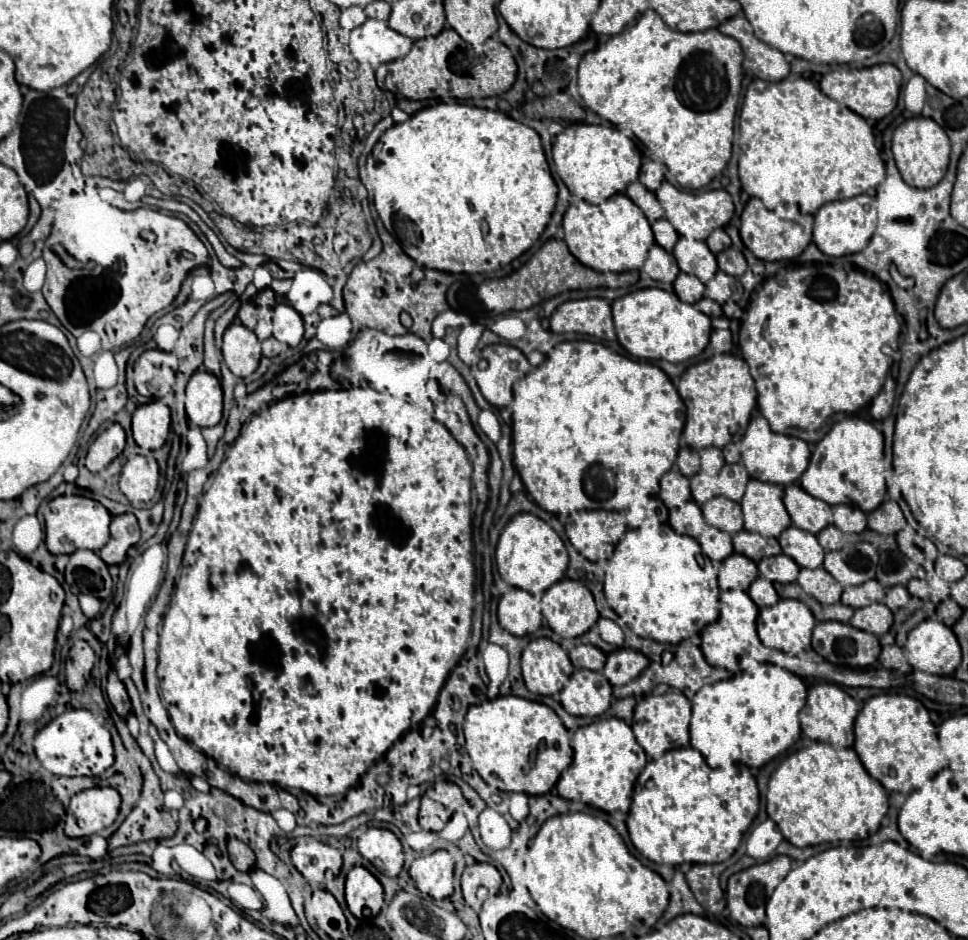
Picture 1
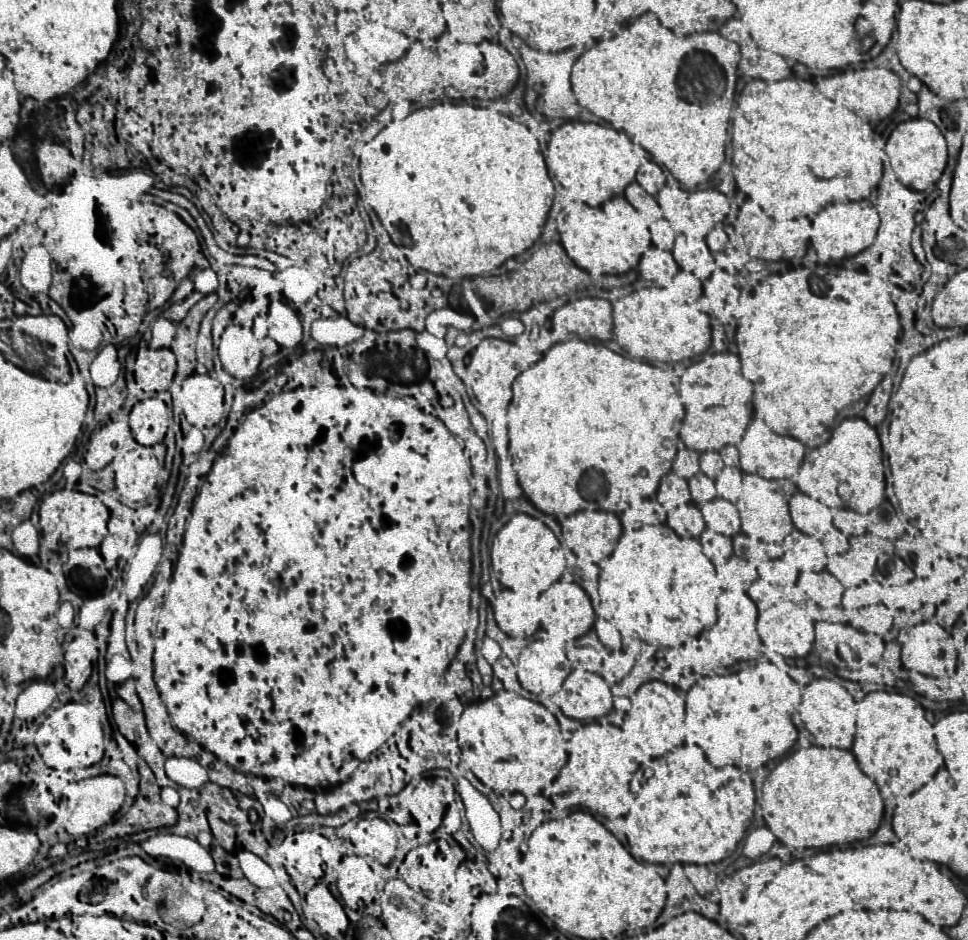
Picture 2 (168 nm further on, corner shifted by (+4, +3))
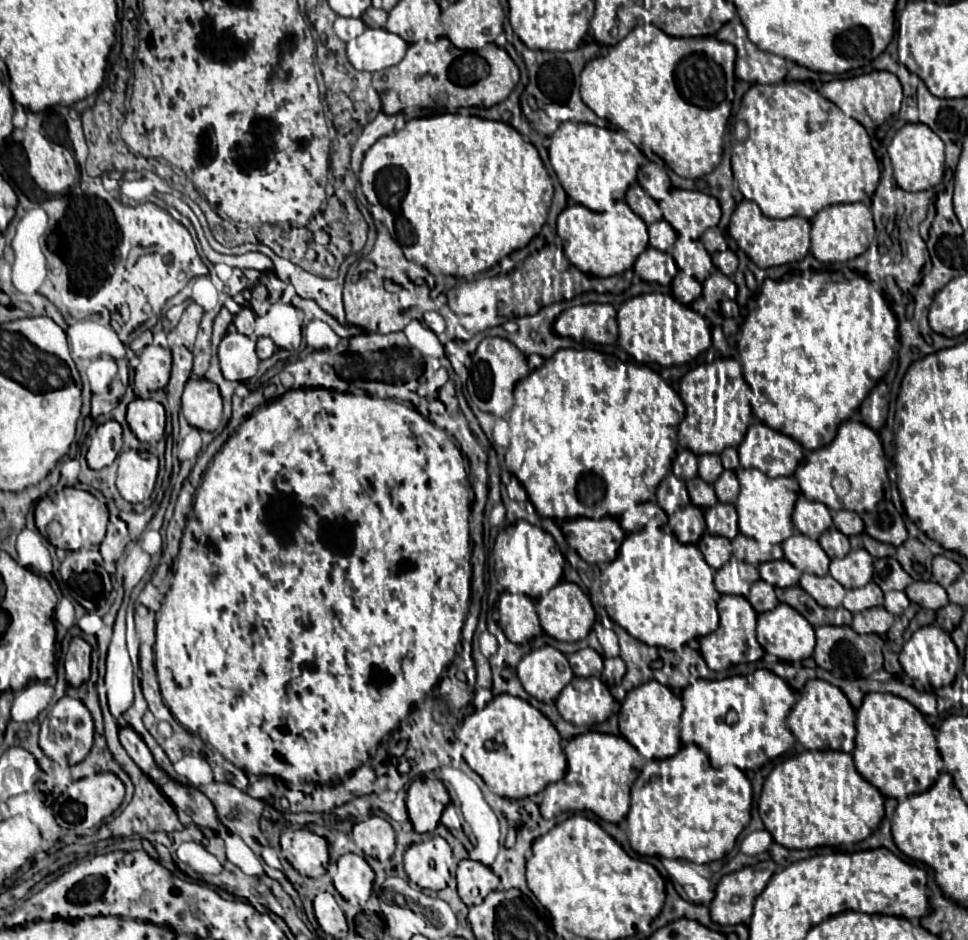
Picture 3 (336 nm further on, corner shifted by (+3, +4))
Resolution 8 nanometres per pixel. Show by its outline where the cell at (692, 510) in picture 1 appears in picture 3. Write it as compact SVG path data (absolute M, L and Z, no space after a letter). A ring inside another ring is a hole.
M694 505L680 507L672 517L670 517L670 527L676 533L680 543L698 543L698 539L706 531L706 521L702 509Z

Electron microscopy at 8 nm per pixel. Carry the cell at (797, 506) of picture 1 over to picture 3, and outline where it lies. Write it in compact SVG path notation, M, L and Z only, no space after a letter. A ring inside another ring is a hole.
M798 499L792 519L796 529L810 539L818 539L828 527L832 527L830 509L818 501Z

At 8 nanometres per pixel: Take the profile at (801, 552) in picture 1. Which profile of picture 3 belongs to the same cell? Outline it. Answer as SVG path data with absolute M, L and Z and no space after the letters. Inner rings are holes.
M794 533L790 539L786 539L782 543L782 549L784 549L784 557L798 571L806 571L806 573L814 573L814 575L828 573L830 557L822 551L818 541L806 537L802 533Z

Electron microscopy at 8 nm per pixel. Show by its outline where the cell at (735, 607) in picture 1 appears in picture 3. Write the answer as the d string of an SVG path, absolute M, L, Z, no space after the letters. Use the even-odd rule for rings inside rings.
M722 595L718 601L718 613L720 613L718 631L704 635L700 639L700 653L708 663L708 667L714 671L720 671L738 663L752 663L762 659L764 649L756 641L756 611L750 605L750 601L738 595Z

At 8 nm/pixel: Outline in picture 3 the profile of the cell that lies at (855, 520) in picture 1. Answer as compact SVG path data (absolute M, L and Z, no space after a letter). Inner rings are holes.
M846 509L834 511L832 519L834 519L834 525L836 525L844 535L858 535L858 533L864 531L864 523L862 523L860 515L854 513L854 511L846 511Z

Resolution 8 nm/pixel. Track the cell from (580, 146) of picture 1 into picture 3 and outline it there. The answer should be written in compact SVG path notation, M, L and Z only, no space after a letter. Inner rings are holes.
M560 123L560 127L550 137L548 153L568 197L592 211L604 211L614 201L624 199L626 189L636 183L640 169L634 149L630 151L628 137L614 129L602 129L590 123Z

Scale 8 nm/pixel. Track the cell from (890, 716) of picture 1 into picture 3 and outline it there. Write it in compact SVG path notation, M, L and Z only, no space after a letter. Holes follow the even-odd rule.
M868 693L862 707L856 713L856 749L854 761L860 775L876 785L884 797L908 797L926 791L944 769L942 757L936 747L936 737L932 727L926 723L924 715L906 699L890 693Z

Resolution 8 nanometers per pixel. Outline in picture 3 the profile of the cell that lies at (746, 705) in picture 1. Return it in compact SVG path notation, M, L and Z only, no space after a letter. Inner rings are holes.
M758 669L752 675L736 675L720 681L698 679L696 683L684 689L682 701L684 701L682 723L680 723L682 743L700 745L706 751L710 763L714 763L714 769L718 768L720 771L722 779L728 777L728 771L732 771L734 767L738 767L744 775L748 770L759 769L766 761L776 759L788 749L792 749L796 743L792 731L786 727L786 715L796 703L796 691L782 677L778 677L768 669Z

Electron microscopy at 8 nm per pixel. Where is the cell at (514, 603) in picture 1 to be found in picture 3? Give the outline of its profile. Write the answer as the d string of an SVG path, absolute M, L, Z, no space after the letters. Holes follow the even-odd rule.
M504 593L500 597L498 625L512 643L522 645L522 643L528 643L530 639L542 635L540 617L538 621L538 609L536 613L538 601L540 601L540 597L526 597L526 595L514 595L514 593Z

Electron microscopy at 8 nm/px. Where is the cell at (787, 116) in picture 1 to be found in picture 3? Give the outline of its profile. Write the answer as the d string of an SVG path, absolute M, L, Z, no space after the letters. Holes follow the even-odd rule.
M780 81L776 85L752 85L740 107L740 119L748 123L748 139L732 147L732 171L742 195L762 209L766 217L788 219L794 215L812 219L822 207L834 203L870 203L880 179L880 165L870 135L852 117L844 115L832 101L802 81Z

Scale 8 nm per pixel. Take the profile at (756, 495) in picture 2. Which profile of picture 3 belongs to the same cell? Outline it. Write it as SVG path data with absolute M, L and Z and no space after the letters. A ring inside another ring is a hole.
M742 469L738 473L740 495L736 501L738 529L742 535L762 543L782 543L796 533L792 523L792 509L798 499L798 483L794 477L768 477L762 471Z

